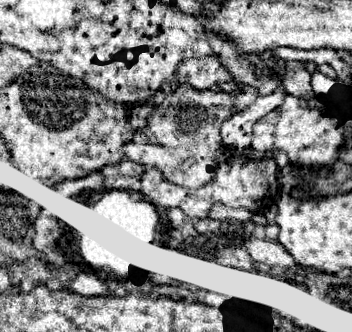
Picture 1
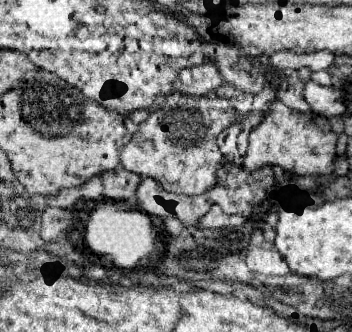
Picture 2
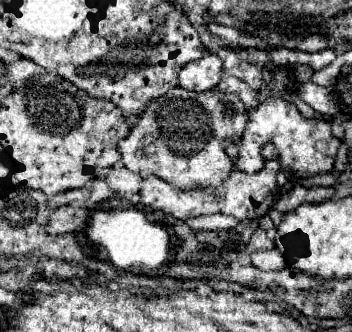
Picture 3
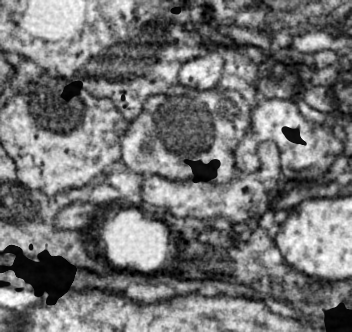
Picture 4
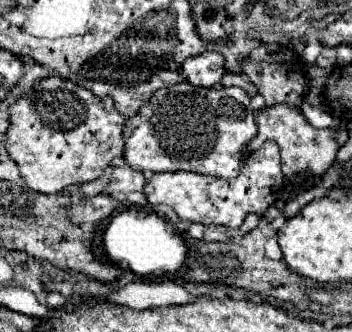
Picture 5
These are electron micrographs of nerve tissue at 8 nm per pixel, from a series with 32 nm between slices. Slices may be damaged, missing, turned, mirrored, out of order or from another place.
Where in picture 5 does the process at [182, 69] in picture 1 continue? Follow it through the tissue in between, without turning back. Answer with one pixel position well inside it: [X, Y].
[204, 71]

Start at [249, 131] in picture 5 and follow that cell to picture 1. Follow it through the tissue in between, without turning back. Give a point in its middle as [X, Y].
[183, 138]

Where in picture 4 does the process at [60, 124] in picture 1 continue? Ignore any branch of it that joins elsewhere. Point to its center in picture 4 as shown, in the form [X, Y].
[61, 137]

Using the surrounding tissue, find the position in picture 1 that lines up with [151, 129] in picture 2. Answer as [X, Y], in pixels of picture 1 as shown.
[155, 121]

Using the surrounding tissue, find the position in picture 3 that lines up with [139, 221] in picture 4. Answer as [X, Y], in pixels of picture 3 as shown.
[139, 221]

